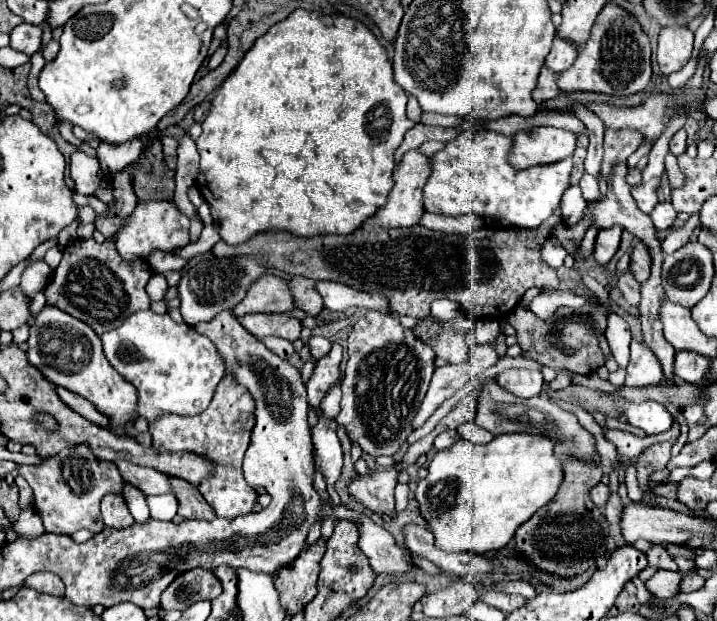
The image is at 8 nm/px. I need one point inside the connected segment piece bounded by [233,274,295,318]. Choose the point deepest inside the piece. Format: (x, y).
(267, 294)

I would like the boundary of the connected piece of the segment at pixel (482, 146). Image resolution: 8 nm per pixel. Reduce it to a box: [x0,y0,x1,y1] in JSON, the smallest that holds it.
[423,132,573,228]

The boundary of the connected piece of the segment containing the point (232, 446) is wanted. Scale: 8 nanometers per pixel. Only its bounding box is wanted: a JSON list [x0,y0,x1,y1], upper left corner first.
[149,374,257,518]

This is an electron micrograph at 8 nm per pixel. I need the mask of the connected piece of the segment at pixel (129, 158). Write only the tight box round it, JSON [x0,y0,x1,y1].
[97,140,143,176]

